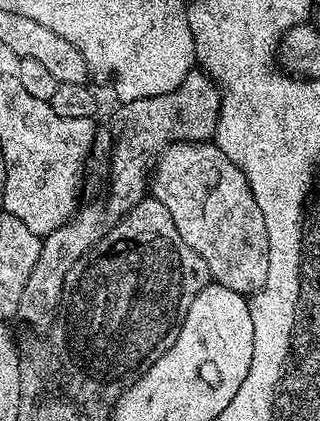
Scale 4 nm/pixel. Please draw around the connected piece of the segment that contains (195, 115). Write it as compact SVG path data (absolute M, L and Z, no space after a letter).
M193 68L166 96L146 96L142 100L130 100L117 105L108 122L108 134L99 135L94 150L96 166L108 170L96 178L97 198L86 206L81 205L71 220L54 232L43 235L38 252L38 264L26 280L22 300L18 300L16 318L28 326L51 326L56 311L60 309L62 288L70 268L91 246L98 244L130 208L134 208L150 190L150 175L157 158L175 142L206 142L216 133L216 121L220 119L221 89L203 70Z

